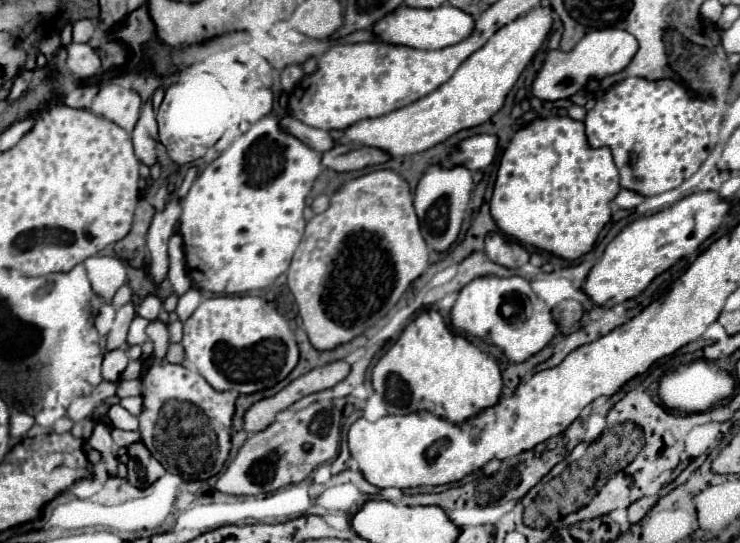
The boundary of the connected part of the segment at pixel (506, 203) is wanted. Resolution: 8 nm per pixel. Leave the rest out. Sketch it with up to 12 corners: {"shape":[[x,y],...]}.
{"shape":[[582,121],[514,133],[490,207],[572,261],[610,221],[618,169]]}

